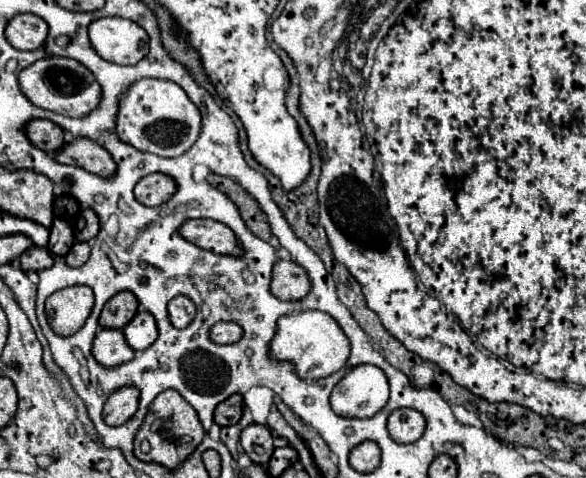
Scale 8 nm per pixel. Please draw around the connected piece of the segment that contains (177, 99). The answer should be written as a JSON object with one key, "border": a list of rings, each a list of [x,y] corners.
{"border":[[[138,79],[118,101],[116,133],[118,139],[144,153],[158,157],[178,157],[188,151],[202,131],[202,117],[196,105],[188,99],[184,89],[164,79]]]}

